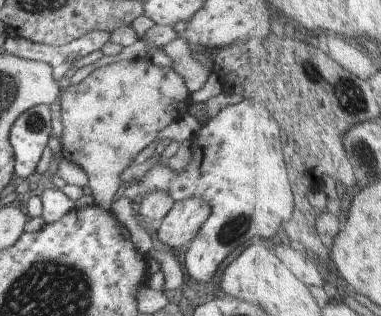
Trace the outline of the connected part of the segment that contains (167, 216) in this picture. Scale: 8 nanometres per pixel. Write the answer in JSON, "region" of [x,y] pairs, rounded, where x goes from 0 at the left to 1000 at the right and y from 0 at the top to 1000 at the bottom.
{"region":[[[496,623],[478,636],[465,636],[449,649],[449,658],[428,677],[423,706],[407,712],[407,753],[438,785],[486,782],[514,744],[530,703],[546,687],[549,649],[525,627]]]}

